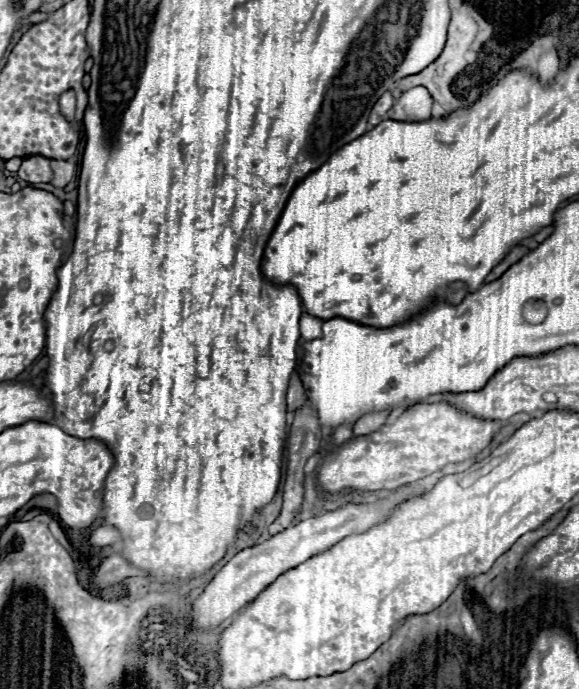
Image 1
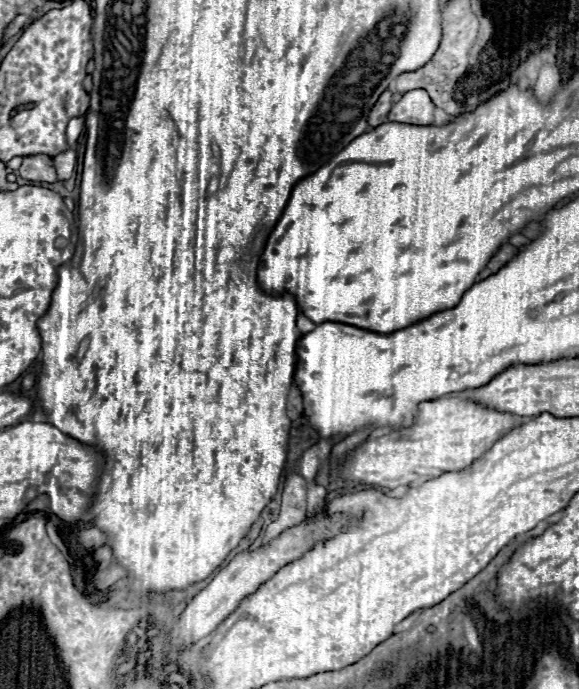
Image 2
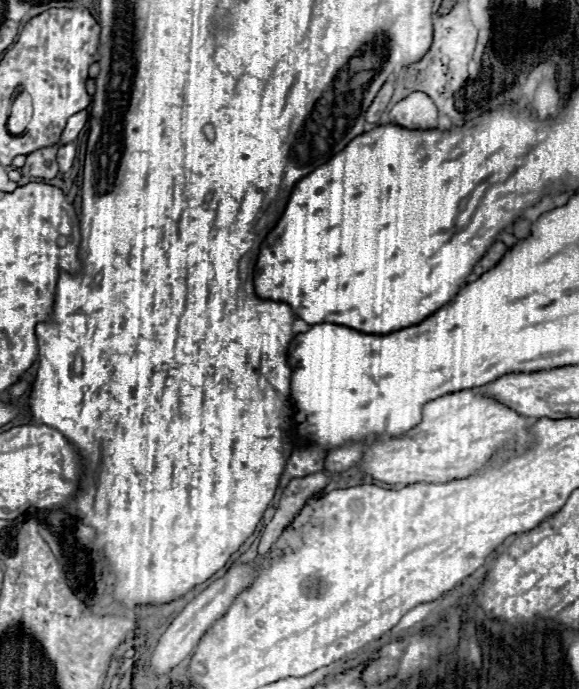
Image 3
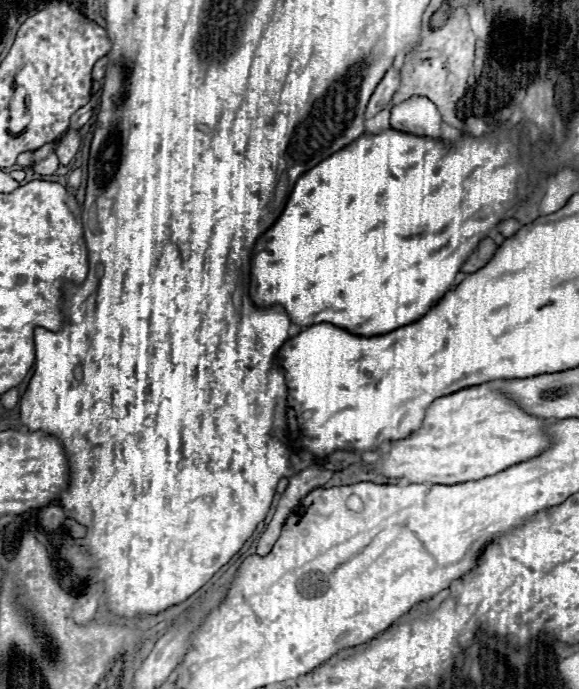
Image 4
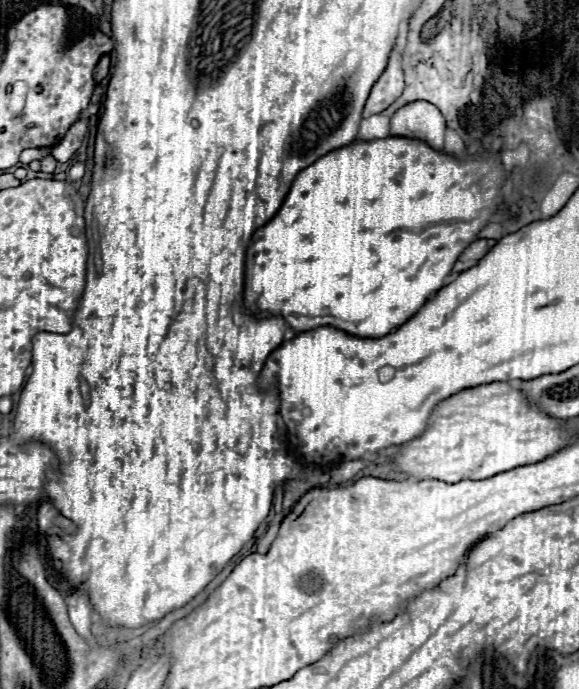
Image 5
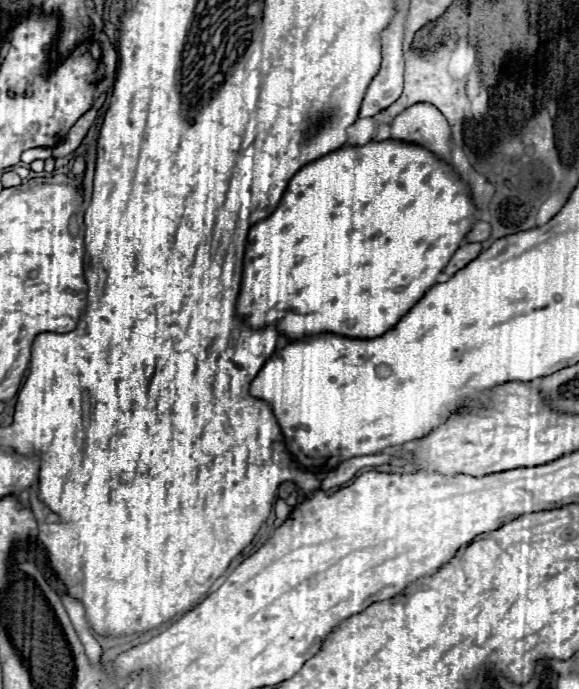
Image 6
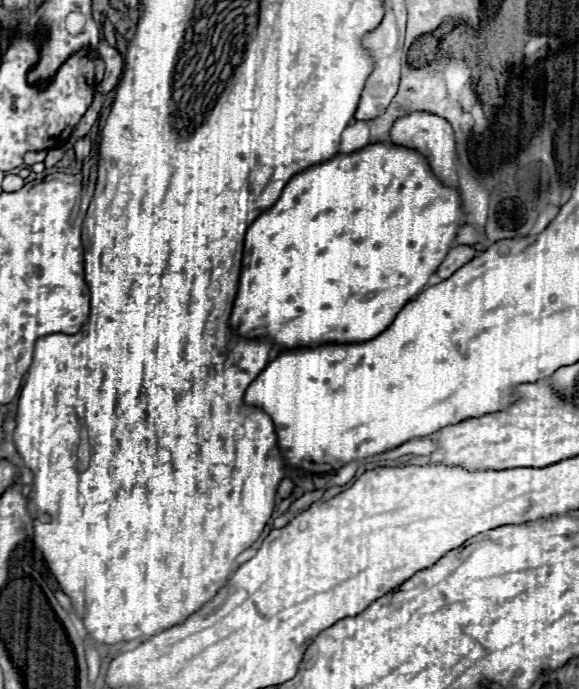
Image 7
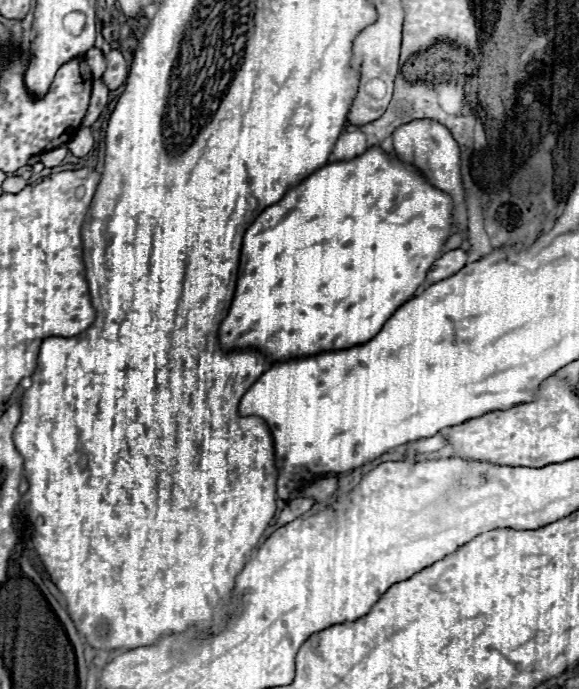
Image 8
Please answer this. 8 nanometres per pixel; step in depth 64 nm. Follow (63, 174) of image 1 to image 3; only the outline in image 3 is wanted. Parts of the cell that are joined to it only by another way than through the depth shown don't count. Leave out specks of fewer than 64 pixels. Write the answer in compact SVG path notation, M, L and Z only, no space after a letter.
M66 144L62 148L58 148L58 166L60 166L60 172L68 172L74 164L74 158L76 158L76 144Z

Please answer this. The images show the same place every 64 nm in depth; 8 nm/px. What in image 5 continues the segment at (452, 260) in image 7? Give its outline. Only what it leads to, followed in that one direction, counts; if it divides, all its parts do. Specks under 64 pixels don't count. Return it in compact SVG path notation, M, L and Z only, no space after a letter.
M474 240L474 244L470 244L470 248L466 248L466 252L458 258L458 262L452 268L452 274L460 274L472 266L476 266L490 250L490 240Z

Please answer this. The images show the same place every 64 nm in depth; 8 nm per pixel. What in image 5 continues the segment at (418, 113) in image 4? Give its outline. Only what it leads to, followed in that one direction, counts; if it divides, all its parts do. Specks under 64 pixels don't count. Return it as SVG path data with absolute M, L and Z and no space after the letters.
M416 100L398 108L390 120L390 134L418 138L438 150L444 146L444 130L444 116L426 100Z

